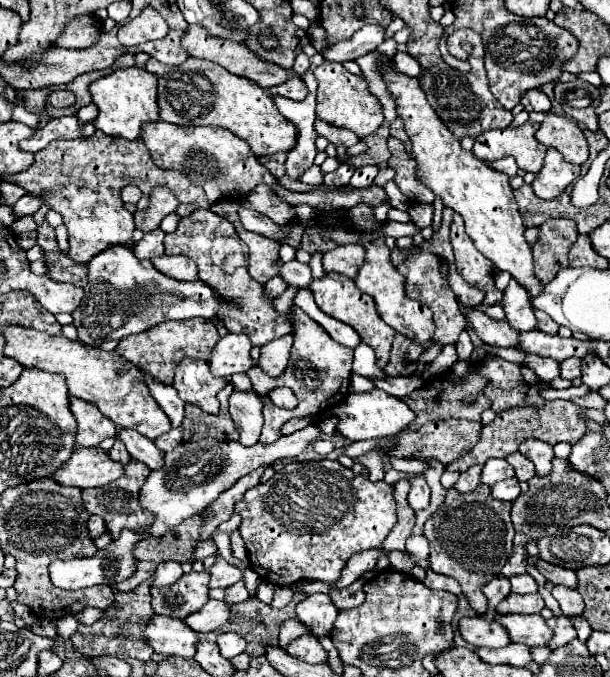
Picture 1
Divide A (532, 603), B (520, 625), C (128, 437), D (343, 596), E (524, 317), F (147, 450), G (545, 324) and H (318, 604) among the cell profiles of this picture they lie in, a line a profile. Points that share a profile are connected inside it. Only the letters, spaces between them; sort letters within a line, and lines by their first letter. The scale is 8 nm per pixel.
A
B
C F
D
E
G
H

